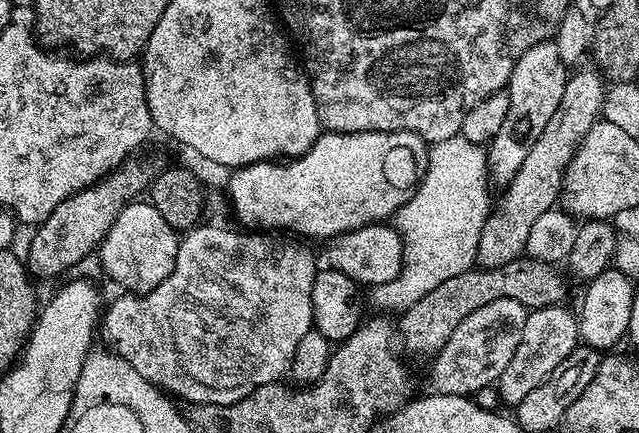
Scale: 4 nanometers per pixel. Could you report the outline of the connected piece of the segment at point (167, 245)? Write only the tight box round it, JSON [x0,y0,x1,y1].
[100,200,180,294]

